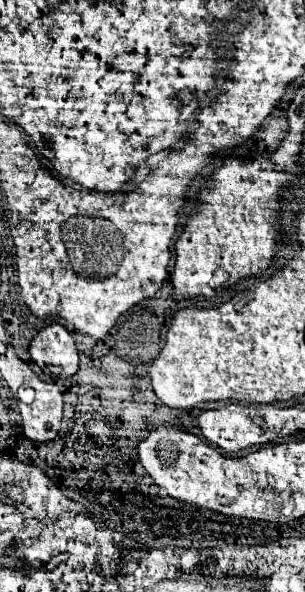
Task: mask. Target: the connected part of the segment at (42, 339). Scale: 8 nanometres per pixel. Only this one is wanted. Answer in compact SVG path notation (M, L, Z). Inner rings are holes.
M50 324L30 344L32 362L52 378L72 378L78 372L78 350L72 334L60 326Z

